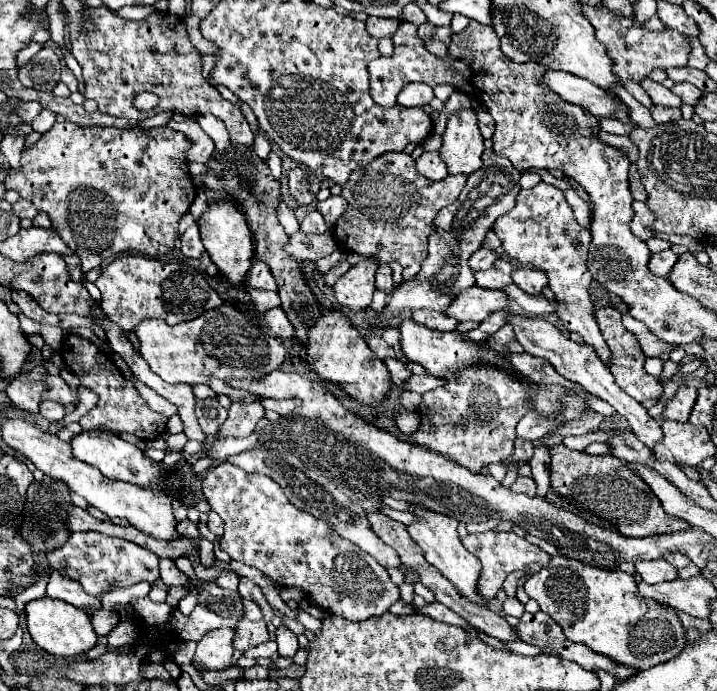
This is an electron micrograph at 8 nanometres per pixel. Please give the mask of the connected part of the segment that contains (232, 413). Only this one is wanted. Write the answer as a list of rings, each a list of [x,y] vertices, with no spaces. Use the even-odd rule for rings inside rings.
[[[263,398],[255,402],[233,402],[229,408],[229,418],[219,428],[219,436],[249,436],[257,422],[265,418],[265,408],[261,404]]]

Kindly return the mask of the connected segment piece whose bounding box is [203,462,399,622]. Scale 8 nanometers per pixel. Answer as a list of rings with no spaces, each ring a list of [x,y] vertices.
[[[221,462],[207,472],[203,494],[225,520],[221,550],[233,560],[261,570],[273,584],[281,588],[299,586],[307,600],[351,622],[381,616],[399,600],[399,588],[387,570],[375,564],[375,558],[343,540],[323,520],[295,508],[269,476],[249,474],[229,462]]]

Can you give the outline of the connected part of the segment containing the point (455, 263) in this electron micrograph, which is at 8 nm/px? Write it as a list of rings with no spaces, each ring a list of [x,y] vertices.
[[[493,150],[483,152],[483,166],[475,170],[467,178],[467,184],[453,204],[445,206],[439,210],[439,214],[433,220],[435,232],[429,236],[429,256],[421,264],[419,274],[403,282],[399,288],[395,288],[389,294],[389,304],[403,310],[419,310],[419,308],[429,308],[443,312],[459,292],[465,288],[471,288],[475,284],[475,276],[467,264],[469,256],[483,246],[485,234],[491,230],[491,224],[503,214],[507,214],[515,206],[515,194],[521,192],[519,186],[521,172],[515,170],[505,156],[497,156]]]

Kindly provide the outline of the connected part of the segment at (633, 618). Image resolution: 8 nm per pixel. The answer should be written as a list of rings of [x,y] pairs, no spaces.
[[[551,556],[551,564],[539,570],[539,574],[531,576],[523,588],[533,600],[539,602],[541,610],[563,628],[563,634],[571,642],[581,642],[593,652],[603,652],[603,656],[611,656],[611,660],[619,660],[619,664],[627,664],[627,668],[647,670],[655,664],[673,660],[687,646],[687,634],[677,616],[677,610],[657,604],[651,598],[641,598],[633,576],[627,572],[609,572],[577,560],[569,560],[565,556]]]

